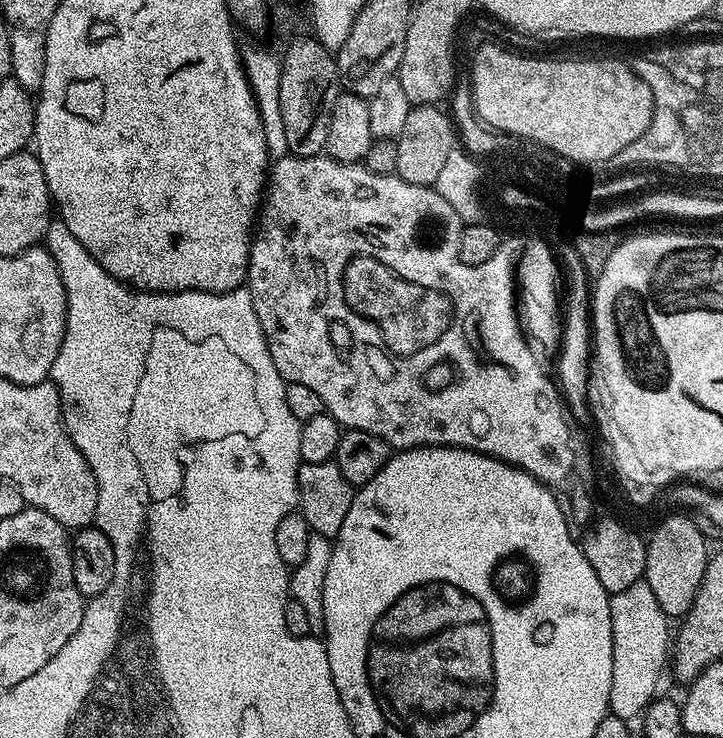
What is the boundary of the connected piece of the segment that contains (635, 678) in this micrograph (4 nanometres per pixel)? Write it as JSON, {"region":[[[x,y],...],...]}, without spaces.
{"region":[[[644,580],[634,582],[626,590],[615,593],[610,599],[612,623],[612,681],[610,682],[611,715],[632,722],[643,717],[644,709],[657,695],[660,675],[666,672],[670,660],[670,618],[658,606],[654,590]]]}

